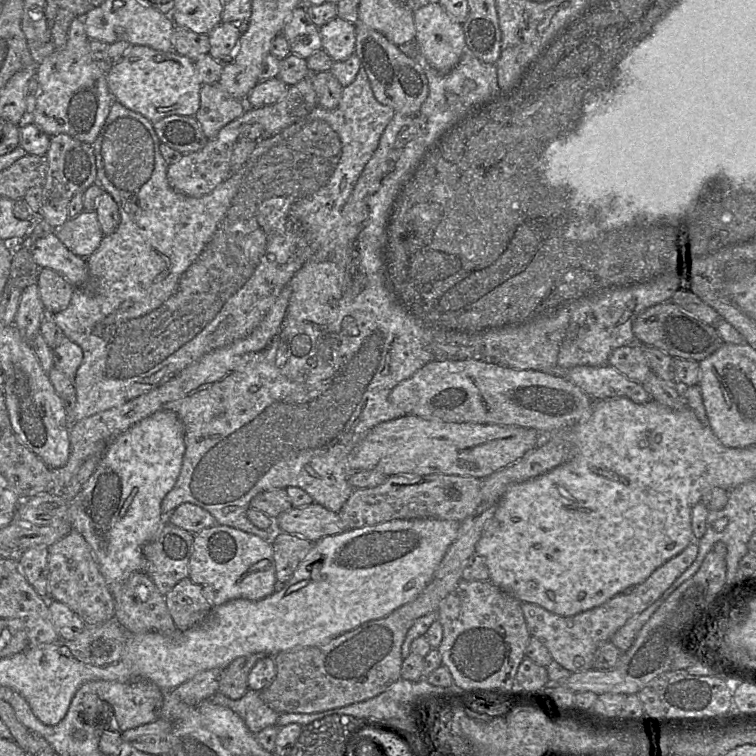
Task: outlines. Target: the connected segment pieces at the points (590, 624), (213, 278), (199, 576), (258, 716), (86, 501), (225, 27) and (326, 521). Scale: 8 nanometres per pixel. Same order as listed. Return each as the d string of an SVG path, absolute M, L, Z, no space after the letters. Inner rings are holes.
M692 541L683 551L659 566L637 586L617 594L600 606L573 616L560 616L545 608L521 602L521 609L531 636L539 639L548 649L552 659L570 672L579 672L594 667L594 655L599 645L607 640L628 619L653 604L672 583L692 564L698 553L698 542Z
M361 67L348 86L343 88L339 105L335 109L317 106L305 117L269 137L256 141L249 158L237 171L219 184L213 191L202 197L192 197L174 190L167 180L167 167L160 151L153 123L117 100L113 100L108 116L92 144L97 171L97 183L116 202L120 221L116 230L103 236L98 248L87 260L89 278L81 287L74 287L68 307L53 314L54 323L64 335L76 343L83 353L73 385L76 403L73 421L80 421L99 412L118 407L144 393L160 387L203 355L225 347L249 335L268 313L282 289L293 275L323 245L330 231L337 226L339 214L347 203L365 165L378 147L380 137L393 118L394 109L383 105L375 98L366 71Z
M225 525L195 534L189 563L189 578L197 584L212 606L233 599L259 601L272 595L277 582L272 545L257 535Z
M251 689L239 699L231 699L217 691L210 698L210 701L235 712L243 719L253 734L268 726L276 725L279 716L279 713L275 712L263 701L260 692Z
M171 411L156 412L111 441L95 472L73 500L65 500L60 494L49 493L22 499L14 522L37 526L70 522L72 531L79 532L91 547L100 572L110 587L133 572L145 571L143 548L154 540L162 529L164 516L161 503L177 481L184 453L184 428L178 416Z
M225 22L219 23L208 34L209 54L223 64L229 62L236 51L241 32L240 26Z
M315 502L305 507L293 507L274 520L277 531L303 537L311 543L347 530L338 513Z

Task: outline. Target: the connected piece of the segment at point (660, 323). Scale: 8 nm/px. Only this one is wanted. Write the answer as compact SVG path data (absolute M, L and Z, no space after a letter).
M670 301L654 305L643 311L633 322L632 331L636 343L658 348L672 358L694 360L698 363L712 355L724 344L715 326L705 324L684 313Z

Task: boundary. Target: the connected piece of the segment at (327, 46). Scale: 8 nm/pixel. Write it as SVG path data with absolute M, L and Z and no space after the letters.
M336 16L321 26L319 31L322 49L333 61L344 61L354 54L356 44L355 23Z

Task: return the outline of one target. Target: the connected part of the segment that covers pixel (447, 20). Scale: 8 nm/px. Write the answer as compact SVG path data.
M438 1L412 11L415 41L422 57L437 71L449 72L466 48L462 25L452 19Z

